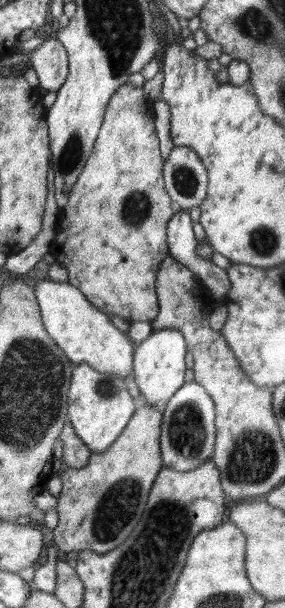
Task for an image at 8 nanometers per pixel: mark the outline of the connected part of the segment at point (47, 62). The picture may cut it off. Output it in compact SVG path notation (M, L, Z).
M46 37L28 59L30 68L37 73L41 89L58 91L62 87L69 74L69 59L57 37Z

